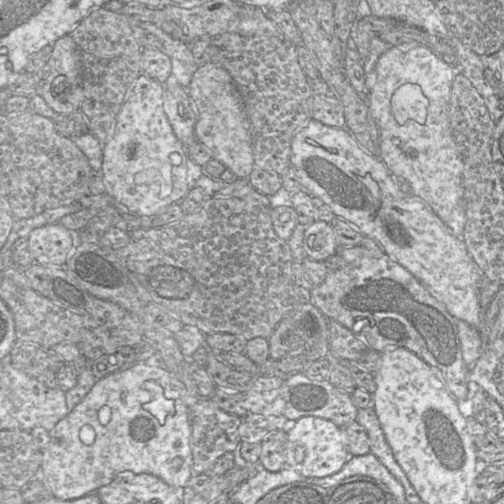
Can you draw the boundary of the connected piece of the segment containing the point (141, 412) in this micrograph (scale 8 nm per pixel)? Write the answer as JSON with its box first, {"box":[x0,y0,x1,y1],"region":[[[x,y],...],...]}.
{"box":[37,355,194,500],"region":[[[154,355],[145,362],[137,362],[128,369],[108,374],[95,382],[88,394],[64,418],[59,420],[53,430],[49,432],[50,440],[43,449],[43,460],[37,477],[48,490],[48,494],[61,500],[73,500],[94,493],[100,487],[110,483],[117,474],[123,471],[150,473],[171,486],[183,488],[194,474],[192,471],[192,451],[190,446],[191,432],[191,416],[185,403],[184,387],[179,379],[162,365],[157,355]]]}

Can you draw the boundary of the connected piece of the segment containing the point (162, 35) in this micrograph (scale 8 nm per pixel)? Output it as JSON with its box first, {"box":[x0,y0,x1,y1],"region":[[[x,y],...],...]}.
{"box":[129,21,198,89],"region":[[[129,21],[131,27],[132,25],[138,25],[158,39],[162,46],[162,51],[171,60],[173,80],[187,89],[198,68],[191,51],[191,44],[187,44],[182,40],[172,37],[152,22]]]}

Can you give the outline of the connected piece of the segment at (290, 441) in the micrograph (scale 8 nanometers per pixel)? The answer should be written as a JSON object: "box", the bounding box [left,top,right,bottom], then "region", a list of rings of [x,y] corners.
{"box":[286,416,351,478],"region":[[[304,416],[287,429],[286,465],[305,477],[323,478],[337,473],[351,457],[344,443],[342,429],[332,421]]]}

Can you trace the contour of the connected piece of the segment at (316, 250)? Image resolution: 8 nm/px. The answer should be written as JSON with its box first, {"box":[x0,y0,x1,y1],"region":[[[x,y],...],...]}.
{"box":[303,221,339,261],"region":[[[315,221],[305,229],[303,248],[308,258],[323,261],[339,248],[331,224]]]}

